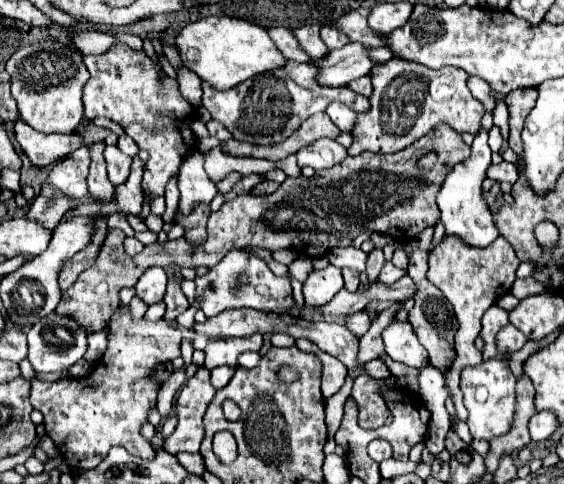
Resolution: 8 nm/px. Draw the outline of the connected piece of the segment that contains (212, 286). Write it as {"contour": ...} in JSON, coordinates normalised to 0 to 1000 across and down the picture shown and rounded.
{"contour":[[[411,514],[387,548],[379,548],[362,572],[348,572],[348,622],[355,634],[376,630],[390,638],[426,638],[447,634],[468,647],[514,651],[521,626],[518,593],[511,572],[489,572],[468,535],[447,527],[436,514]]]}

